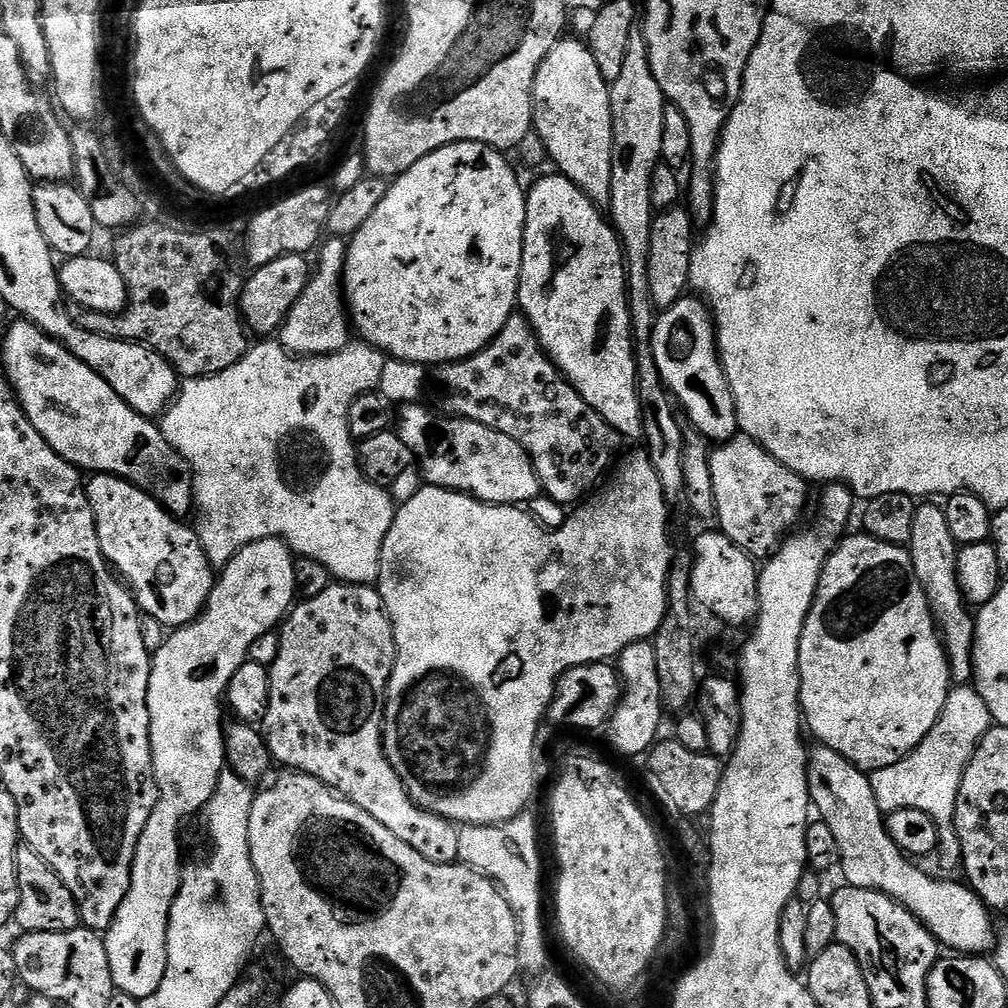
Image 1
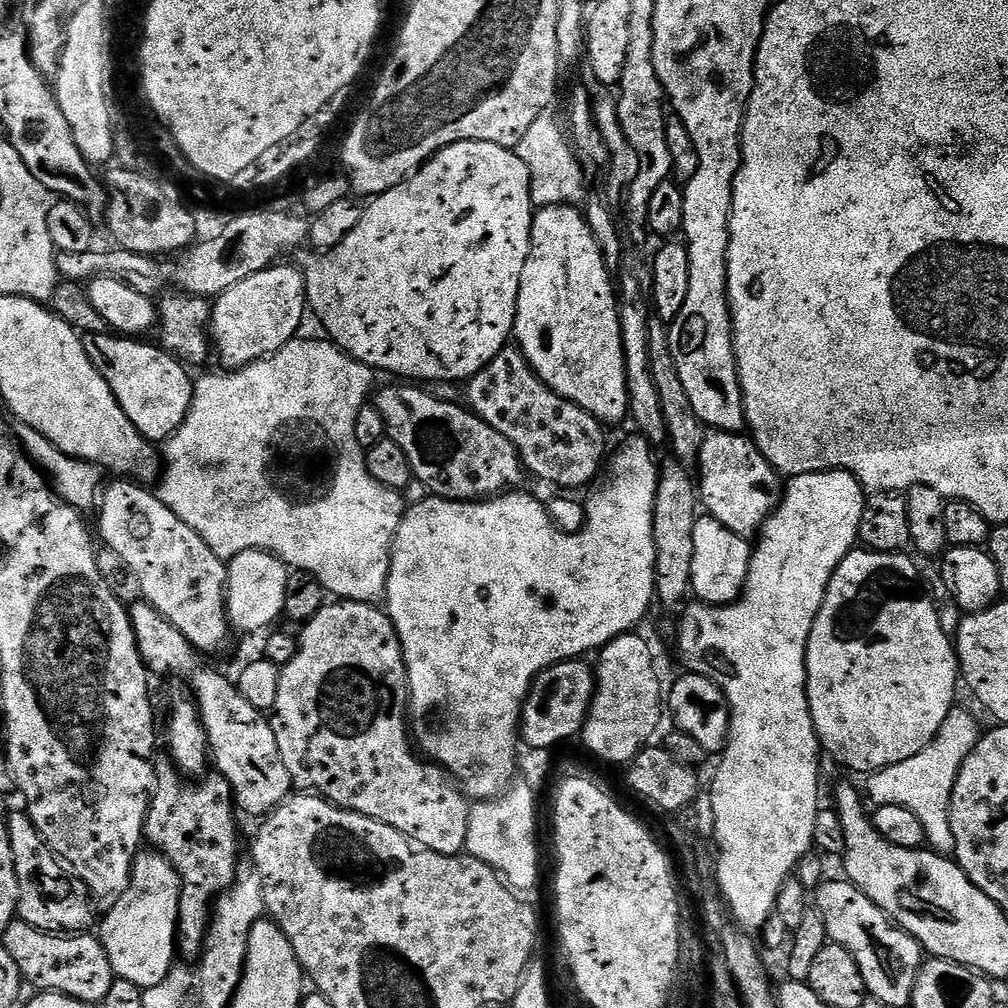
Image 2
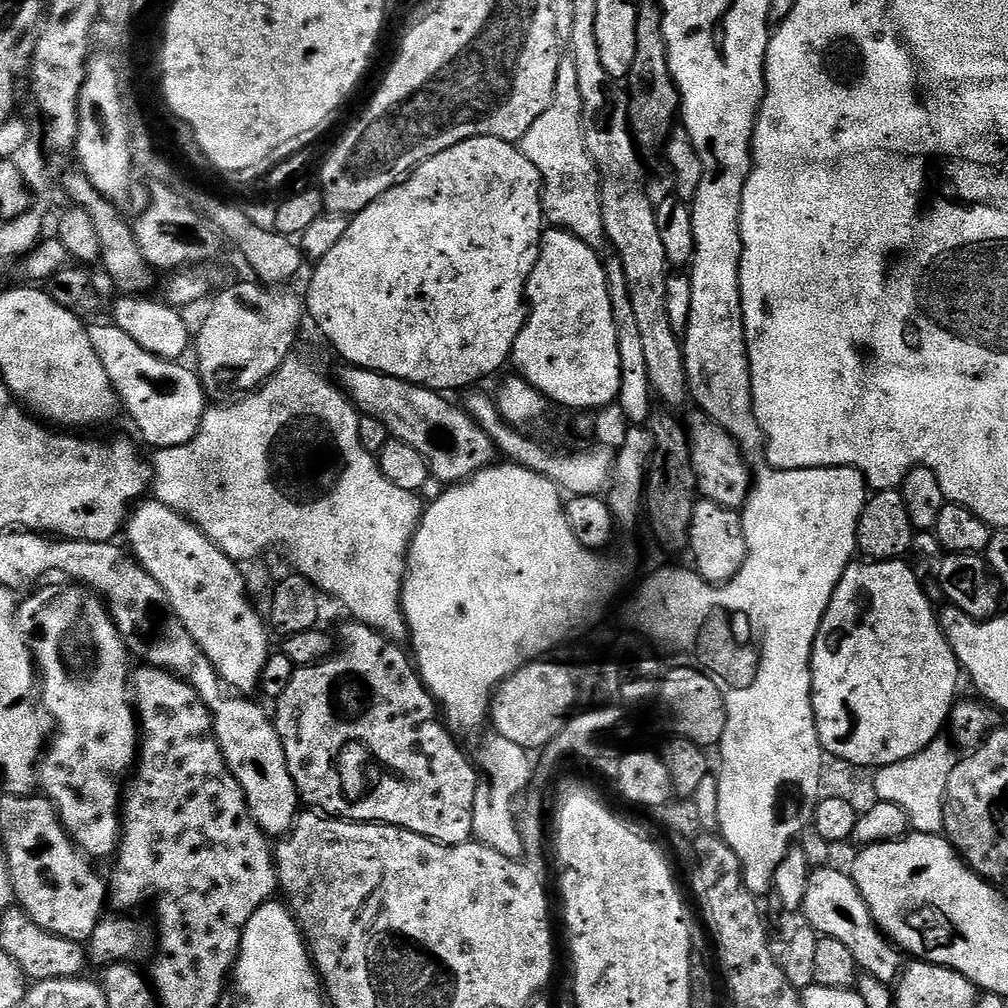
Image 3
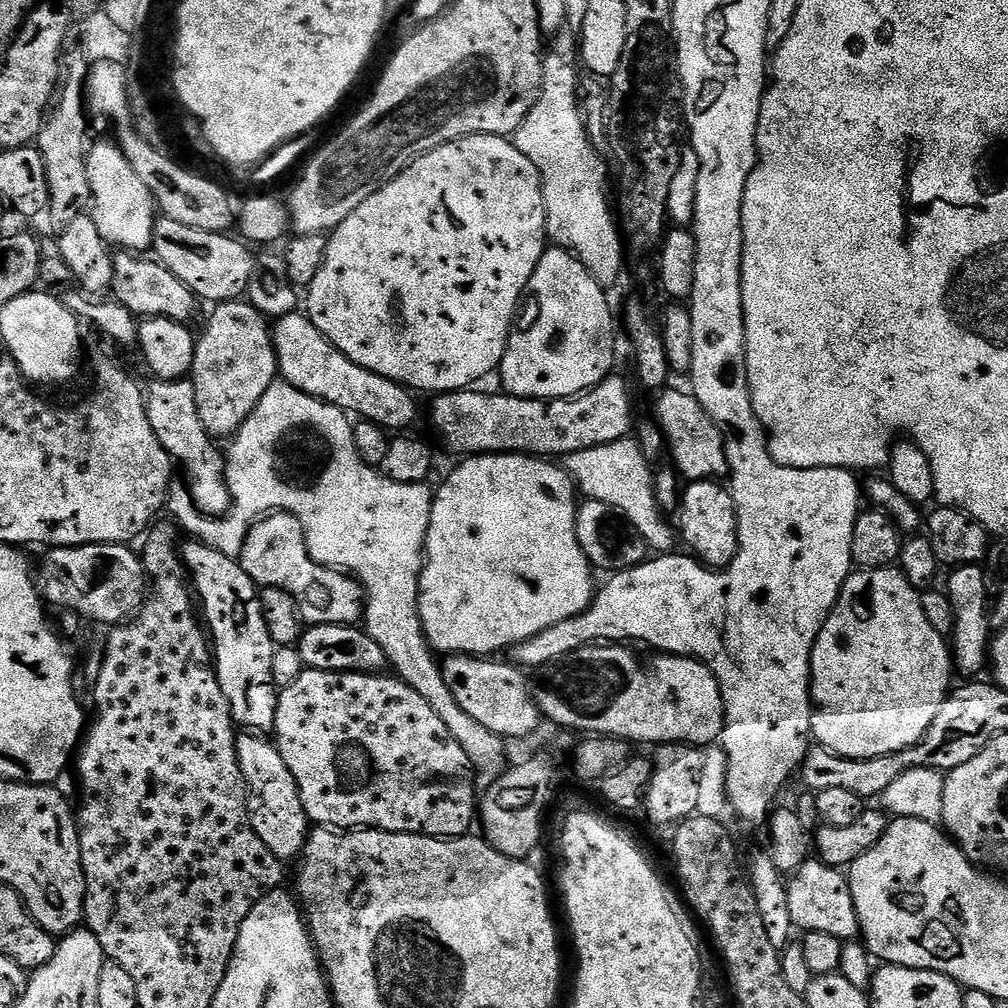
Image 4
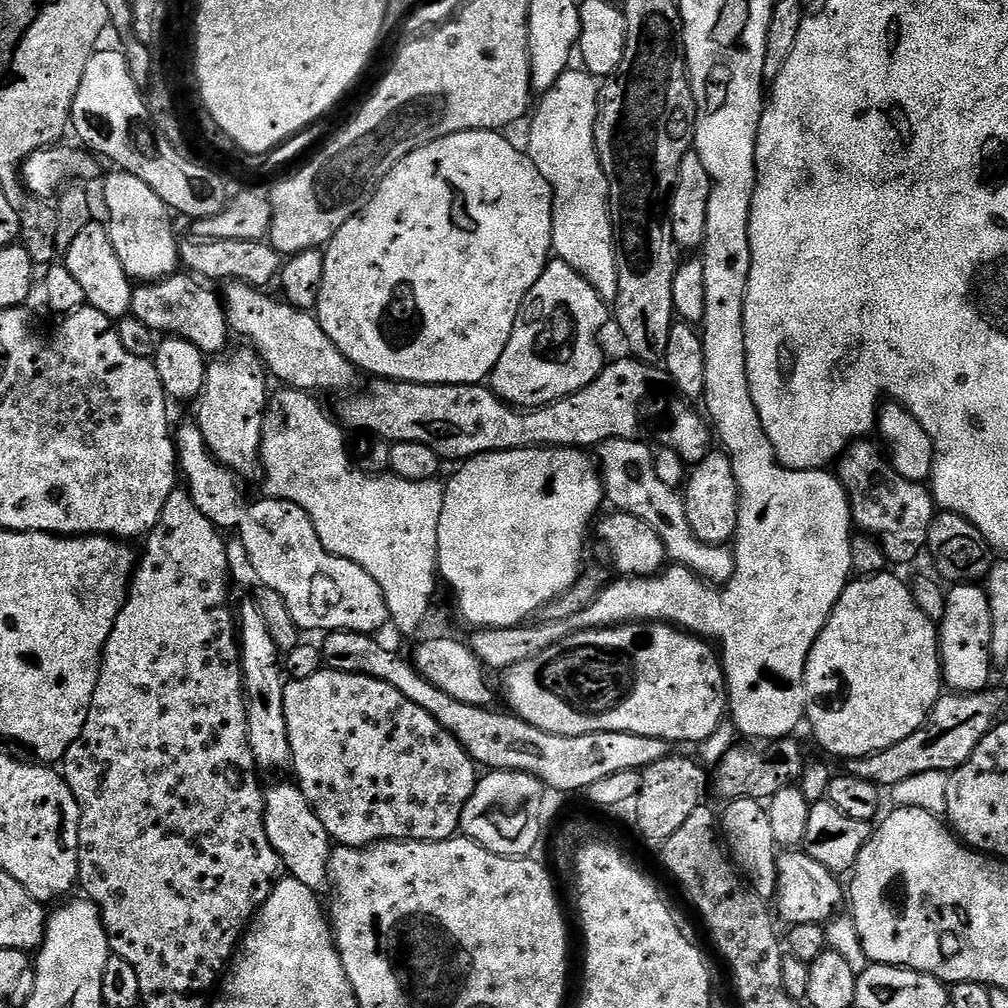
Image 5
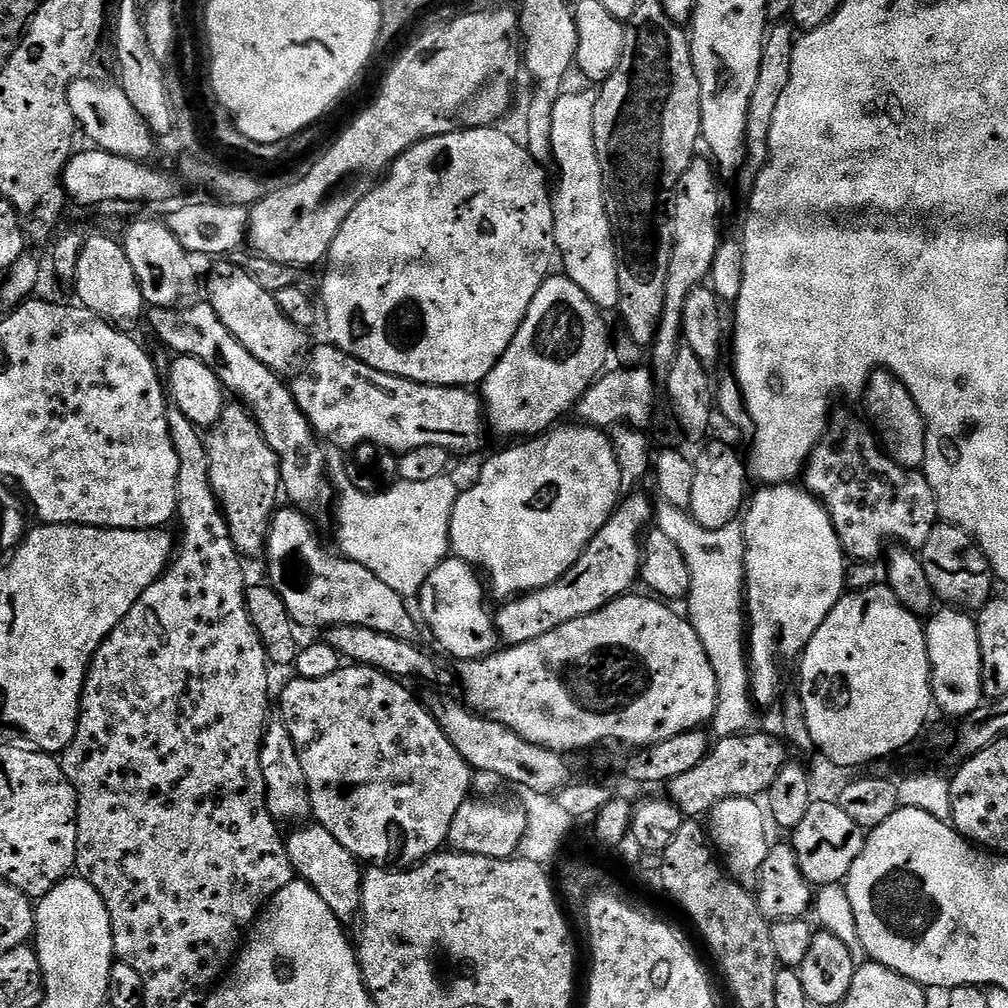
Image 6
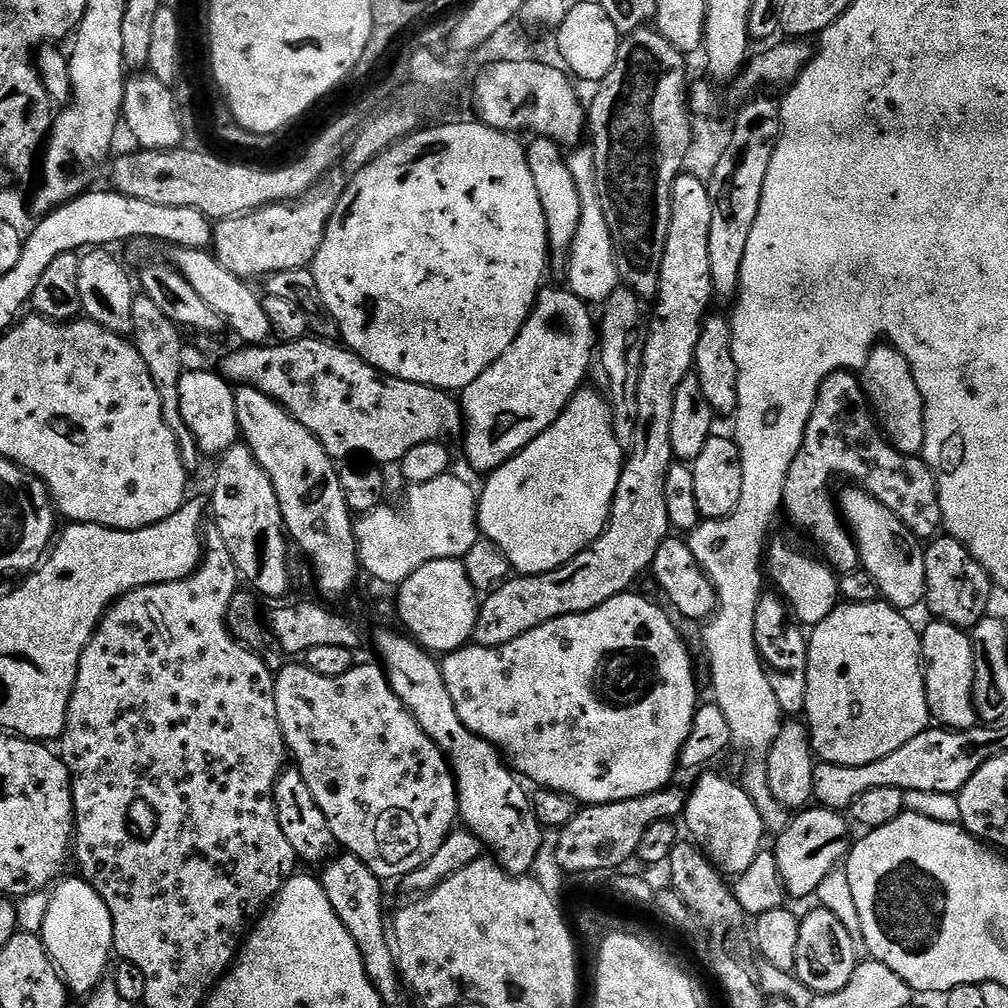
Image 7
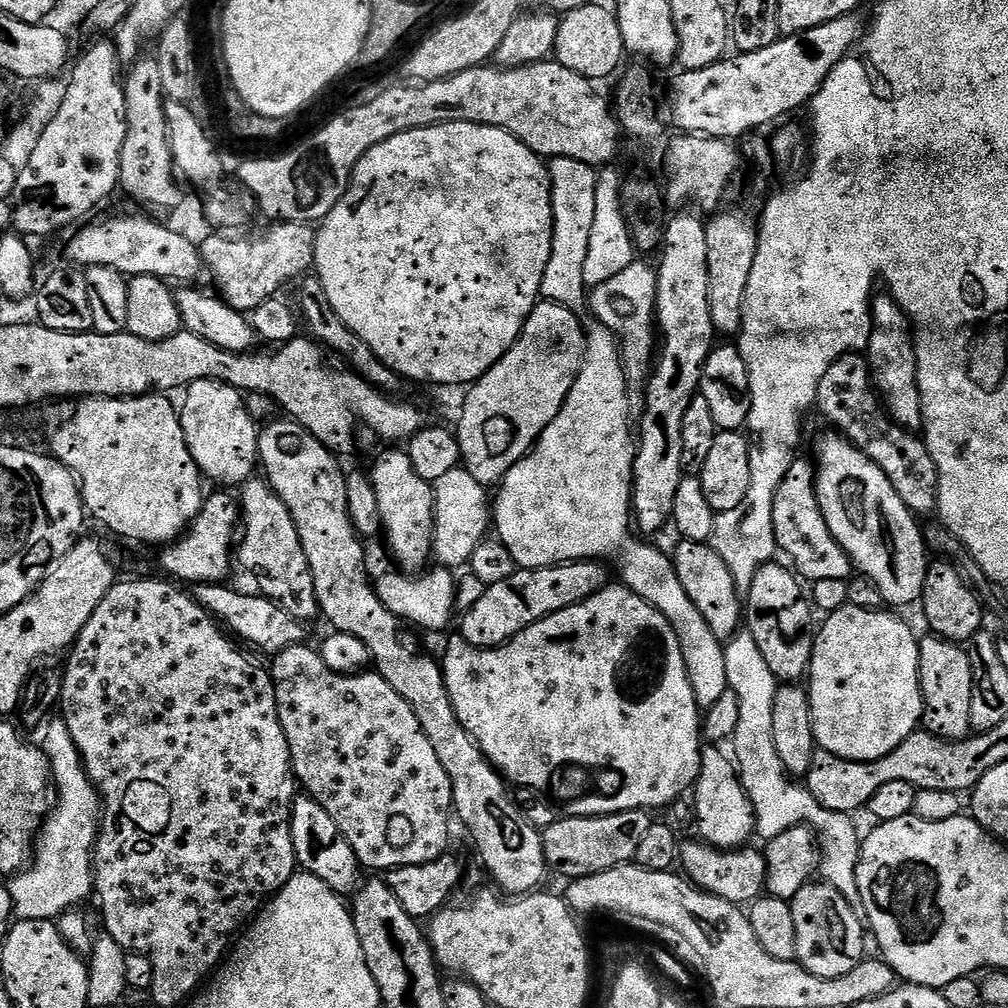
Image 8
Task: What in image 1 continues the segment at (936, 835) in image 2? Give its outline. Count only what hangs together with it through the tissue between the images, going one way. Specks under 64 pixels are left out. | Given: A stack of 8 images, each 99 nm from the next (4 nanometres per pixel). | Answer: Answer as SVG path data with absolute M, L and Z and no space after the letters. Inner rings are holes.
M953 687L946 698L946 706L942 706L942 714L938 714L938 722L934 722L934 730L930 730L930 734L926 734L916 749L906 754L906 758L870 776L874 798L881 813L909 808L922 810L922 814L930 814L930 818L934 818L940 839L938 857L948 868L961 863L962 846L956 833L958 790L977 746L992 727L994 721L990 706L982 702L982 694L978 694L976 687Z

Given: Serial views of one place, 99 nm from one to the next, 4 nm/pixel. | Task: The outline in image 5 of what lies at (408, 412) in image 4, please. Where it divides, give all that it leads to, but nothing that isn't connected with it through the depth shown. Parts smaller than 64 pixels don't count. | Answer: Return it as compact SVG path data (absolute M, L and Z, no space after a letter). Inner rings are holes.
M228 282L223 285L224 292L222 291L222 300L224 305L224 313L228 315L228 326L229 329L233 333L236 332L240 336L245 336L247 343L251 345L251 347L255 348L257 354L260 355L260 359L267 371L271 373L273 377L276 376L281 380L281 385L295 388L299 391L306 392L309 394L312 393L320 393L320 392L344 392L347 393L349 390L347 388L352 388L356 384L356 376L358 377L358 369L345 358L343 354L338 350L338 346L334 346L334 342L330 342L330 338L324 331L322 330L322 326L320 325L319 320L316 319L315 315L312 312L303 312L302 310L298 310L297 308L292 307L291 304L285 302L283 299L277 298L274 300L272 297L267 296L269 293L267 291L261 290L259 288L252 287L251 284L241 284L239 282Z

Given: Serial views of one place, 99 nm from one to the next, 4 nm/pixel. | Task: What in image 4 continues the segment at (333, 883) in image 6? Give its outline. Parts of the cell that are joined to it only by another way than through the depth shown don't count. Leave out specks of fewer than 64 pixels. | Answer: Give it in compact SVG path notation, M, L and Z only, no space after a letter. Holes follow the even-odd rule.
M244 732L237 737L236 753L244 779L248 781L251 828L281 862L295 861L304 851L312 824L302 806L300 788L290 768L273 741L252 732Z

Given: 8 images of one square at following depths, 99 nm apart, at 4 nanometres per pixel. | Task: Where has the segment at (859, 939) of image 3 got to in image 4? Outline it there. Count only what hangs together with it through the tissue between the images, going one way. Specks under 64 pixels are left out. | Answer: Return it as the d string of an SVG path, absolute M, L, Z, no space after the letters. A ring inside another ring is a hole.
M810 858L797 872L791 873L787 886L786 911L800 930L822 930L822 934L834 934L845 942L855 941L860 936L860 919L854 910L848 877L841 869L832 868L819 858Z

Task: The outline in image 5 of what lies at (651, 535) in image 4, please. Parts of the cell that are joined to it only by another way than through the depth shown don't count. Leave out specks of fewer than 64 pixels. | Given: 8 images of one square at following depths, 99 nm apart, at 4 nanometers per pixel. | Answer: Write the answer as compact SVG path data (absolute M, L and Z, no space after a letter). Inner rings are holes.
M608 440L599 445L598 471L604 482L604 495L607 503L618 512L629 512L634 518L642 518L654 534L666 546L668 560L689 573L695 574L705 582L716 586L727 584L734 574L736 558L733 549L728 546L709 546L692 535L686 522L686 510L683 499L677 489L658 482L652 465L652 448L644 440Z

